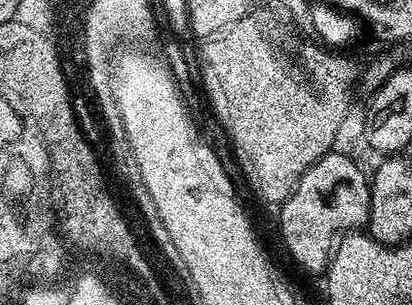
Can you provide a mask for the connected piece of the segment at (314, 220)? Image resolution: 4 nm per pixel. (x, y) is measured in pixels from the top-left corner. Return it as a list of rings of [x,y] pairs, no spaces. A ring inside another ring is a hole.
[[[331,150],[302,175],[294,193],[282,201],[282,240],[296,263],[319,269],[327,263],[326,228],[350,234],[369,225],[370,185],[358,167],[357,161]]]

